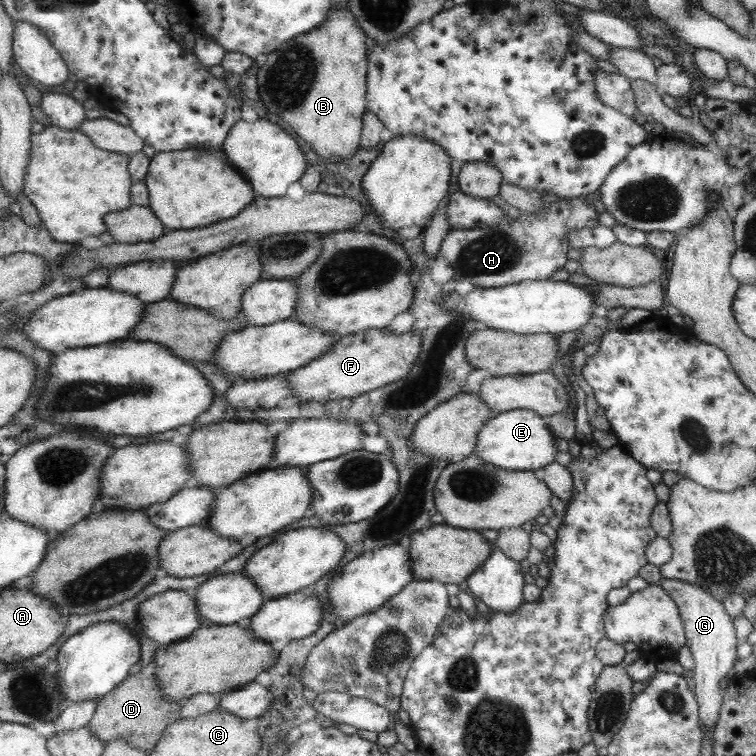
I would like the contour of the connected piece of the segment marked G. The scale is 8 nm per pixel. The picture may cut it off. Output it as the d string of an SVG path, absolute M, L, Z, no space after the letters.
M661 579L658 583L663 590L667 591L669 598L675 602L678 613L684 628L685 643L692 653L693 668L692 680L695 688L695 698L699 702L699 722L703 724L703 732L711 735L713 726L718 720L719 708L722 705L722 691L719 689L719 680L723 678L723 674L727 674L733 668L735 662L735 632L733 632L733 624L731 624L731 616L727 614L722 602L715 599L705 588L695 586L689 582L681 580Z

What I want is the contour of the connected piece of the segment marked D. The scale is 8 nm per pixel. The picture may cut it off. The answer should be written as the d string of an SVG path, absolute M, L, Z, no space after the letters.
M153 663L142 668L131 666L130 672L117 688L96 701L95 712L86 726L103 744L115 739L125 739L132 747L149 753L161 738L162 730L179 719L179 703L163 698L153 672Z

